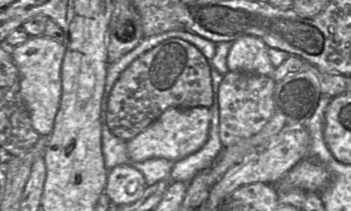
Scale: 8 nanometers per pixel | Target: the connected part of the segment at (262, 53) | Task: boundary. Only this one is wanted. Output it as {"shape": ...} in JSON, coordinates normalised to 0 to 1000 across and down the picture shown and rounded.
{"shape":[[[698,166],[672,185],[647,265],[655,341],[684,341],[769,365],[783,318],[775,308],[764,223],[735,175]]]}

